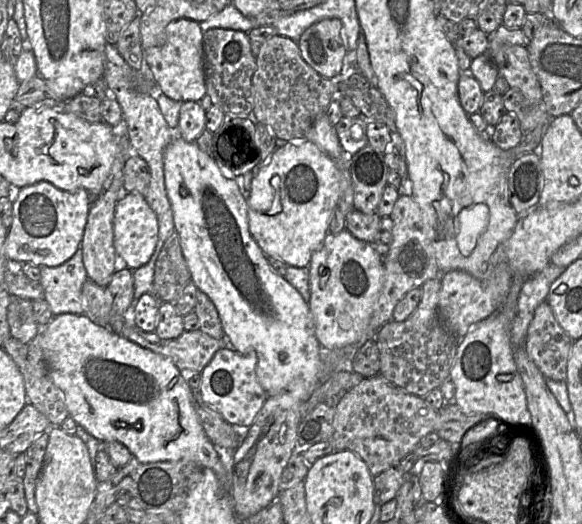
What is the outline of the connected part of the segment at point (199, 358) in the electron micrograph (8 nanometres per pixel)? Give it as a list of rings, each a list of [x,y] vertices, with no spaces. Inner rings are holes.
[[[126,312],[122,315],[125,324],[119,335],[128,340],[149,349],[155,353],[170,358],[179,370],[191,370],[202,372],[205,366],[211,361],[215,353],[225,347],[224,339],[215,339],[201,330],[185,331],[176,339],[161,339],[155,332],[144,332],[134,323],[134,313],[132,316]]]

